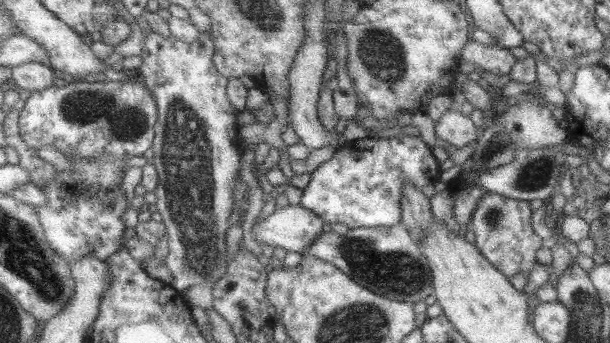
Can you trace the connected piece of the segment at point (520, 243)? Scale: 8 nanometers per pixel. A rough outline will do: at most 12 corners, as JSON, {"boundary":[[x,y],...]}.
{"boundary":[[483,191],[470,218],[478,252],[527,280],[541,246],[525,200]]}

